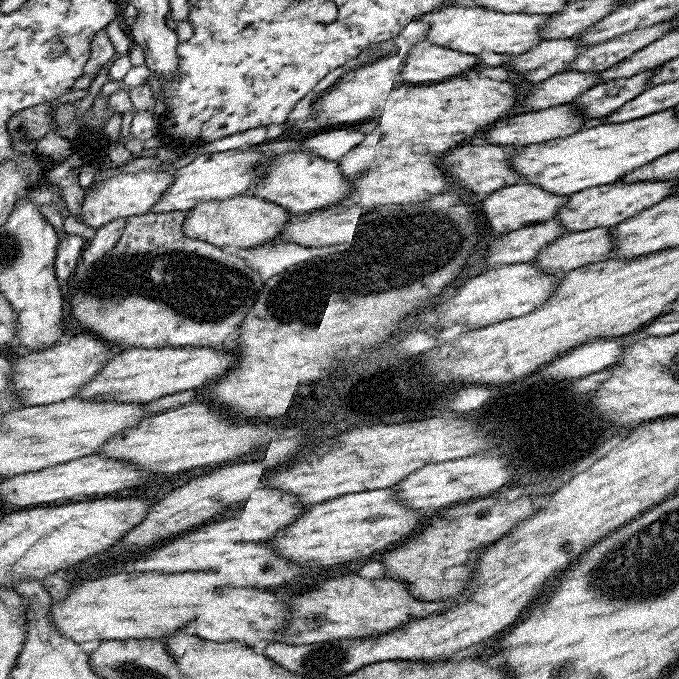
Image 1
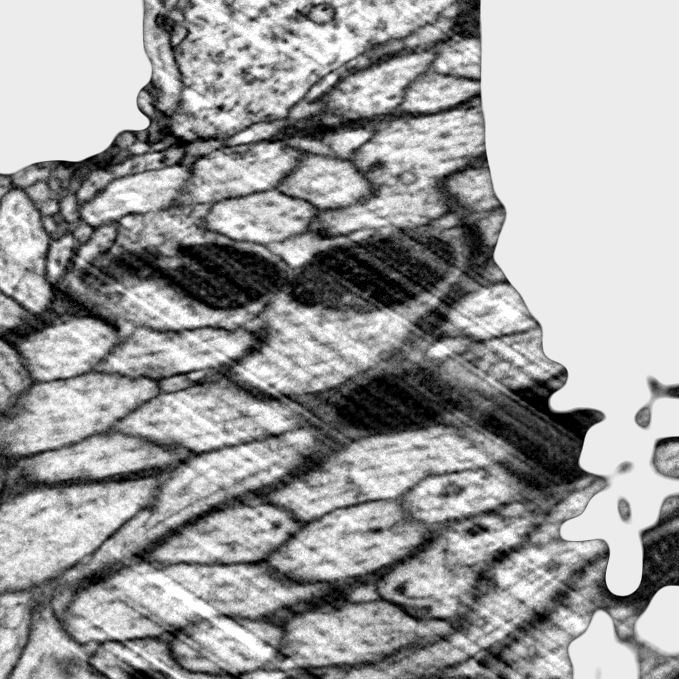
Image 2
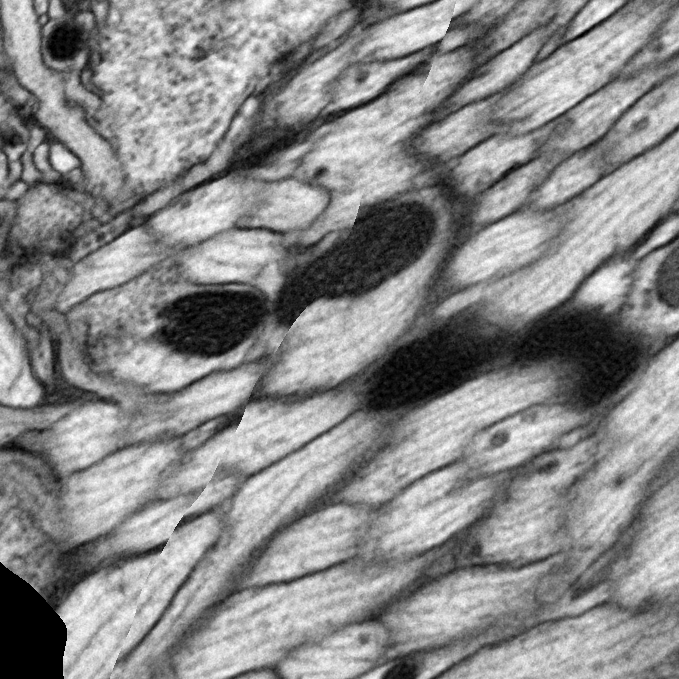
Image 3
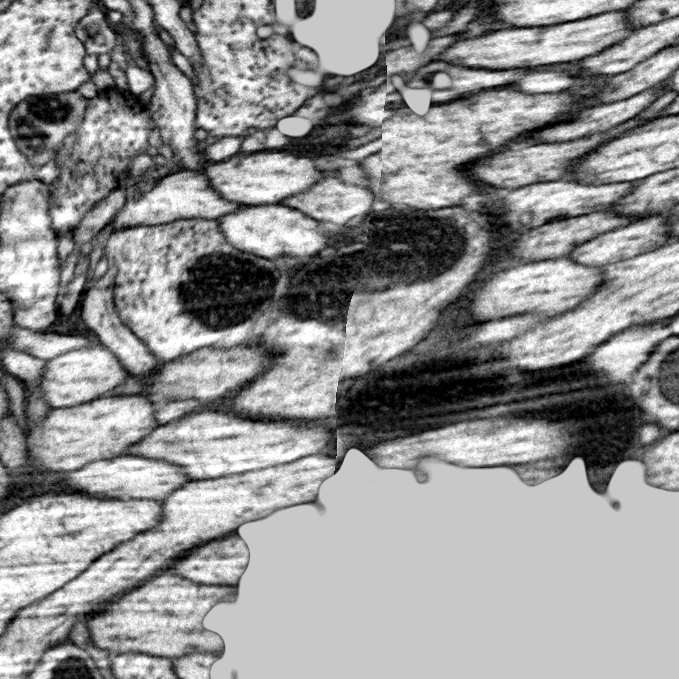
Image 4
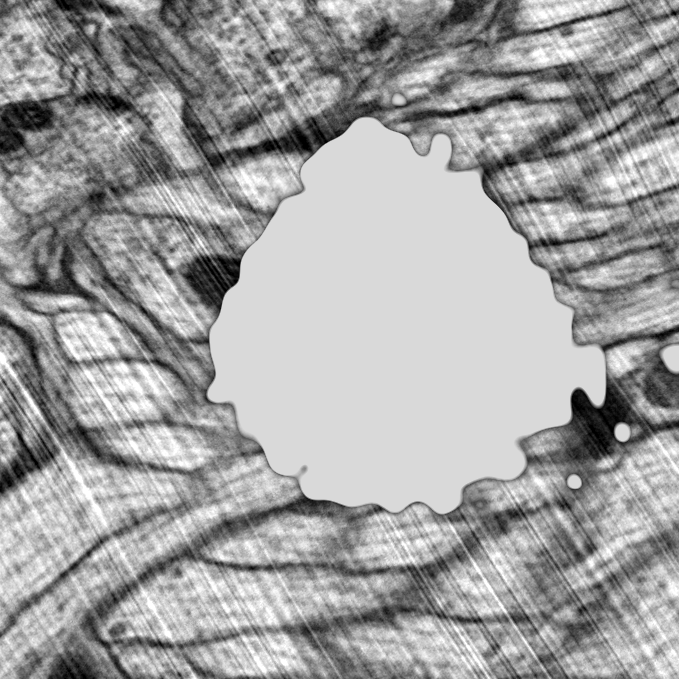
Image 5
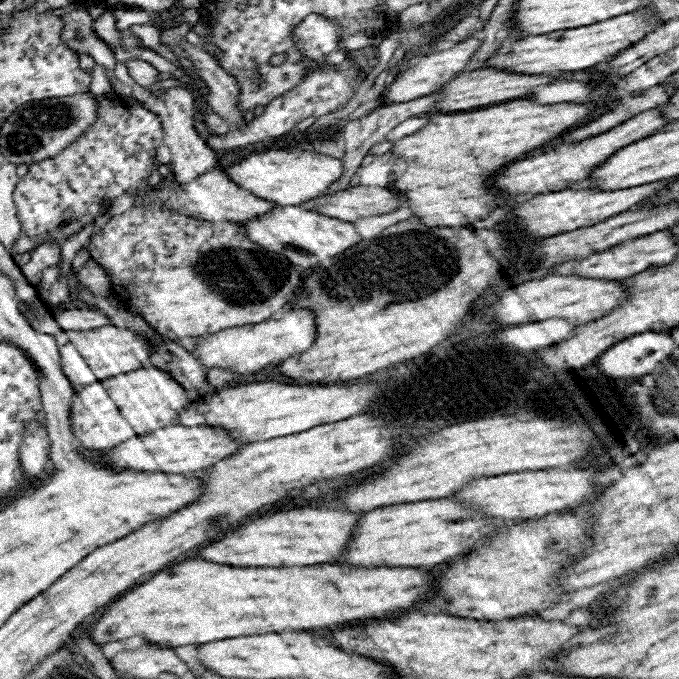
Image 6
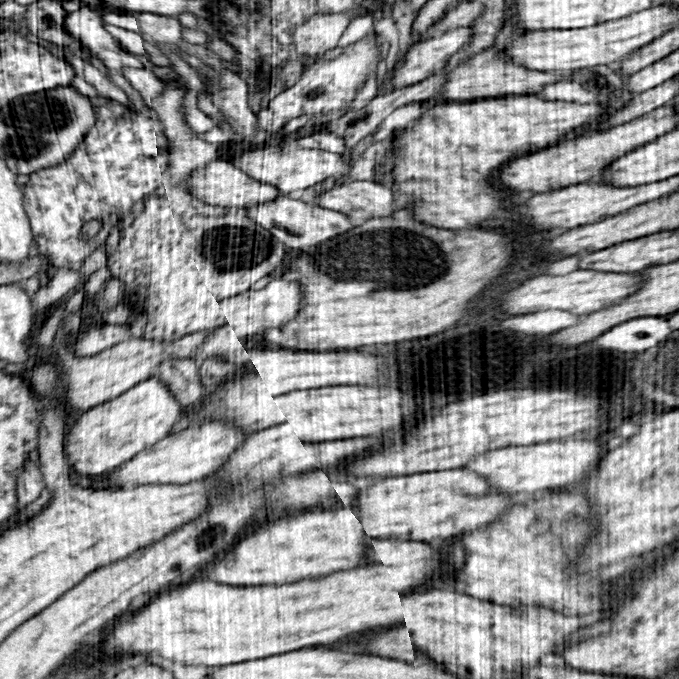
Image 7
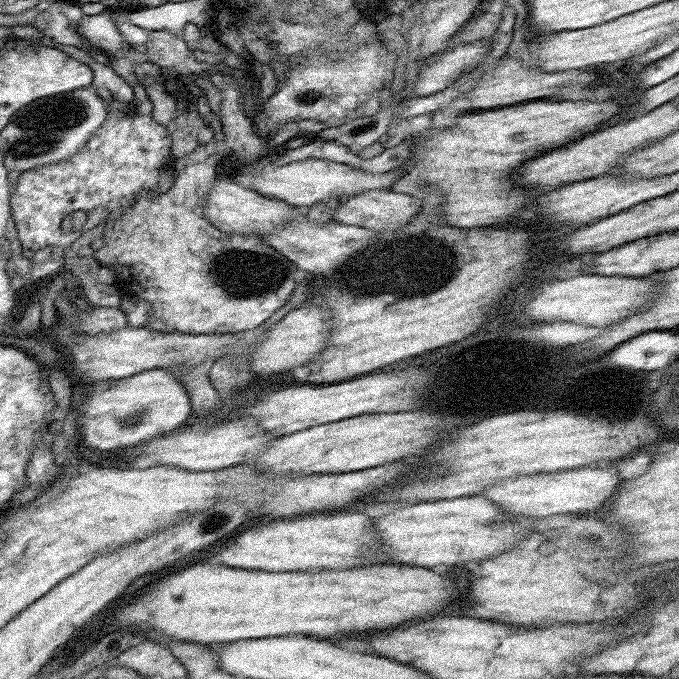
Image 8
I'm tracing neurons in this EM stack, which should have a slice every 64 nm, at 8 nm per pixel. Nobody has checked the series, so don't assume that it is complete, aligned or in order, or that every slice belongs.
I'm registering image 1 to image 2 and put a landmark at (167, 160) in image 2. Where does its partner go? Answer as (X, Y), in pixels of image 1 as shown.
(164, 163)

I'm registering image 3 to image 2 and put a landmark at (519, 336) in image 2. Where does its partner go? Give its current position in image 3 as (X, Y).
(516, 273)

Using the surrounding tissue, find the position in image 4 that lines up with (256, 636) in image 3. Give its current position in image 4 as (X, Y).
(161, 621)

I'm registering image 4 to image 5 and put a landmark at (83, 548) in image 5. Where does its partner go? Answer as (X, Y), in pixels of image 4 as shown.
(80, 566)

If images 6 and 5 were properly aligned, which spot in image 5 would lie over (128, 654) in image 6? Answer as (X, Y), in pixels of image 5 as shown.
(134, 655)

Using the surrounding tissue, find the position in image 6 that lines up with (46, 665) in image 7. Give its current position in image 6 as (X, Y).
(47, 649)

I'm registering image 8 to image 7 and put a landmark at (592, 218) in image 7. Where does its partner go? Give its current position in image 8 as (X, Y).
(595, 217)

